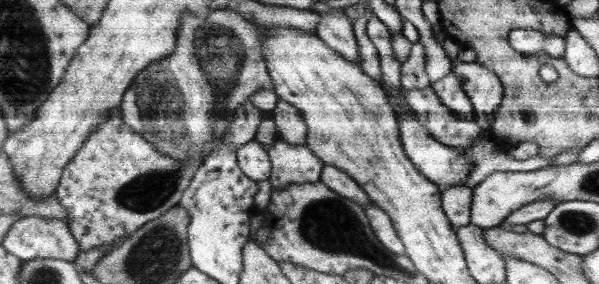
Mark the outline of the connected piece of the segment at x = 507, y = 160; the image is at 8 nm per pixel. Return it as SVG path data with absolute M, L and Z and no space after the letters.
M484 131L471 148L467 150L457 149L458 153L471 159L471 162L475 162L474 171L464 182L465 187L473 190L491 173L499 171L535 171L535 169L543 169L549 166L571 165L578 159L577 153L564 152L555 158L543 158L537 155L530 159L517 160L508 153L497 153L497 149L495 149L497 146L497 142L491 137L489 131Z

